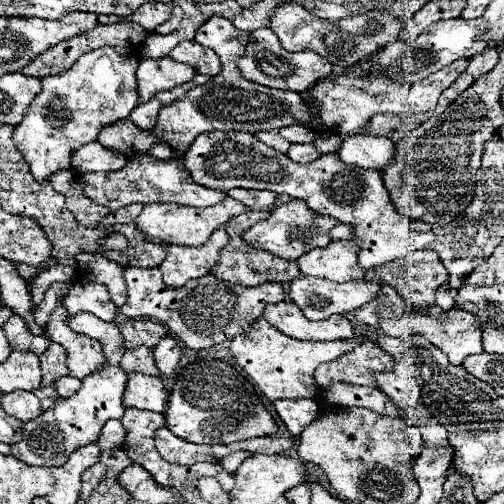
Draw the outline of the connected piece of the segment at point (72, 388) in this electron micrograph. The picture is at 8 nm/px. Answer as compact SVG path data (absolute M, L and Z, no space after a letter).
M63 376L63 378L59 378L59 382L55 382L53 386L55 386L55 390L59 392L61 398L67 398L67 396L71 396L71 394L75 394L75 392L79 390L81 380L71 378L71 376Z

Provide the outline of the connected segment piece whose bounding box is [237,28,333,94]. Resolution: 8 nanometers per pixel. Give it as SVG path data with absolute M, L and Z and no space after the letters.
M261 28L251 32L249 44L245 48L245 56L239 58L237 62L239 72L243 74L243 78L269 86L269 88L283 88L283 90L293 90L293 92L307 92L319 78L325 78L333 72L333 66L321 58L319 54L311 52L311 50L301 50L301 52L289 52L283 50L281 42L277 40L277 36L269 30L269 28Z

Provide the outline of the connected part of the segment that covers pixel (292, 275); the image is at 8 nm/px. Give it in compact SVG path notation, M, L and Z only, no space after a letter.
M249 210L249 212L243 212L243 214L239 214L239 216L231 218L231 220L225 224L225 230L229 232L231 240L229 240L229 244L223 248L219 264L211 270L211 274L213 274L215 278L227 280L227 282L235 282L235 284L241 284L241 286L257 286L257 284L263 284L263 282L269 282L269 280L289 284L291 280L295 280L295 278L301 274L301 272L299 272L299 266L297 266L293 260L275 258L271 252L255 250L253 246L247 246L247 244L243 242L243 232L249 230L253 224L257 224L257 222L263 220L263 218L269 218L269 212L267 212L267 210Z

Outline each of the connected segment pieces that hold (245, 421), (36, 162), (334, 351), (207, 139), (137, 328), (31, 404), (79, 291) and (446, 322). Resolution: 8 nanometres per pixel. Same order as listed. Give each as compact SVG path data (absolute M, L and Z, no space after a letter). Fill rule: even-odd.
M185 354L179 378L173 386L165 420L167 428L193 444L231 444L257 436L273 436L277 424L271 414L261 404L253 384L231 364L221 360L193 358L195 354Z
M97 48L83 54L71 70L45 76L43 90L25 110L23 122L15 128L13 142L25 156L35 180L45 182L57 170L71 170L73 148L95 142L103 126L125 120L139 104L135 72L139 56L131 48Z
M259 318L251 324L251 330L235 336L231 342L231 356L241 370L245 370L255 384L261 388L265 398L269 402L277 398L319 398L321 390L315 386L315 370L317 366L331 362L345 354L347 350L353 350L361 338L353 338L347 342L303 342L303 340L293 340L273 326L265 322L265 318Z
M207 132L207 134L199 134L195 138L195 142L191 144L191 150L187 150L187 154L183 156L183 164L187 168L187 172L191 174L191 178L197 184L221 190L221 192L229 192L231 188L255 188L255 190L273 190L277 194L287 194L291 198L301 198L307 202L307 206L319 214L325 216L333 216L339 222L345 224L353 224L355 226L355 238L361 242L361 252L359 252L359 266L369 270L369 268L377 268L385 262L397 260L397 258L405 258L407 254L411 254L413 250L409 250L409 234L411 224L407 224L407 218L401 216L393 204L389 202L387 190L381 182L381 172L379 170L365 170L365 168L355 168L355 166L347 166L343 162L339 162L337 154L325 154L321 158L317 158L315 162L307 162L307 164L299 164L293 162L287 154L279 154L277 150L265 146L263 142L259 142L253 134L247 132Z
M123 320L123 322L119 322L119 330L125 338L125 342L123 342L125 352L139 348L139 346L153 350L159 344L159 340L163 336L167 336L167 332L169 332L163 324L151 322L151 320Z
M11 392L11 394L5 394L1 398L1 402L3 402L3 410L7 414L19 418L21 422L35 420L43 412L41 404L33 392Z
M79 278L77 284L73 284L71 292L63 300L63 306L71 314L91 310L91 314L95 314L101 320L115 320L117 316L117 306L111 302L107 288L97 282L83 282L83 278ZM83 286L91 286L91 290Z
M415 310L415 314L405 314L397 320L387 320L381 324L379 328L385 336L393 336L393 338L403 338L407 334L421 334L425 336L431 344L435 344L439 350L443 350L449 358L451 364L455 366L461 366L465 356L469 354L479 354L483 352L483 346L481 346L481 326L477 322L477 318L469 312L463 312L463 310L447 310L445 312L445 318L431 318L431 314L427 314L427 310Z

